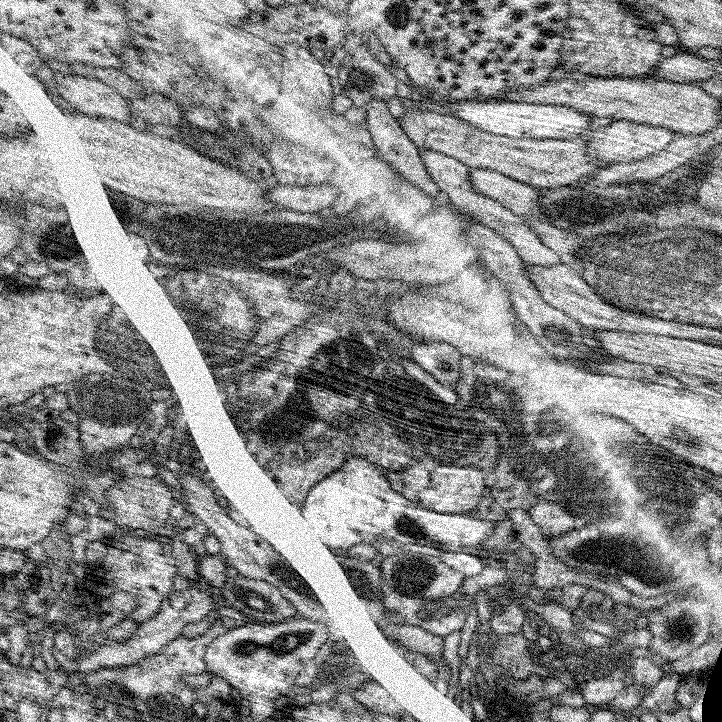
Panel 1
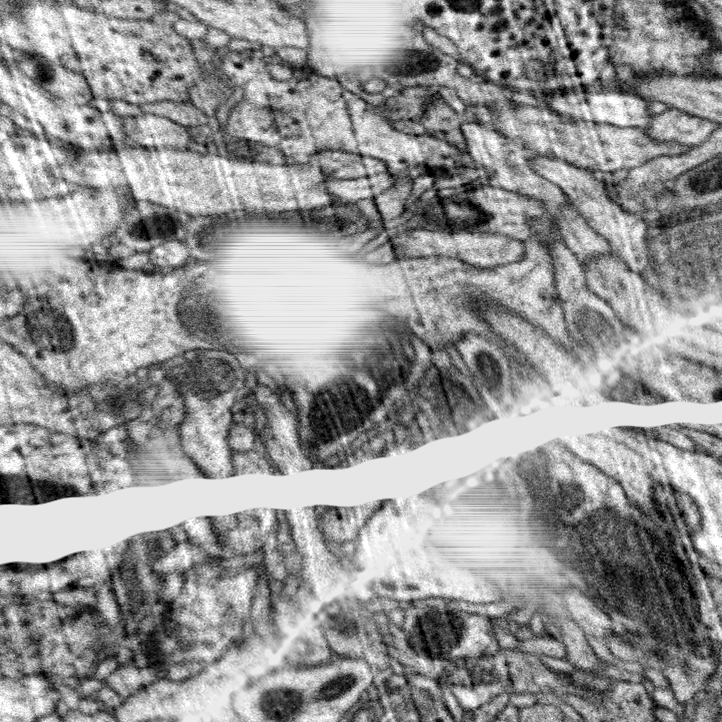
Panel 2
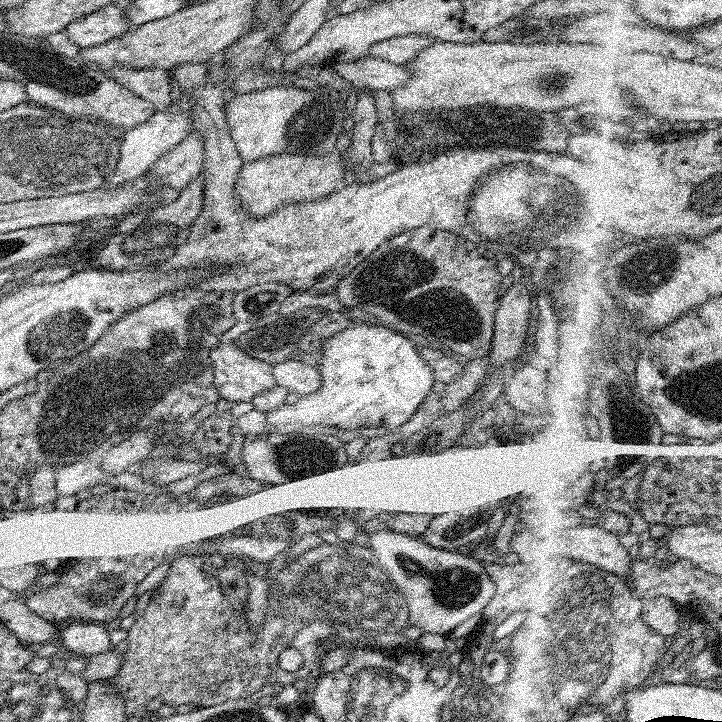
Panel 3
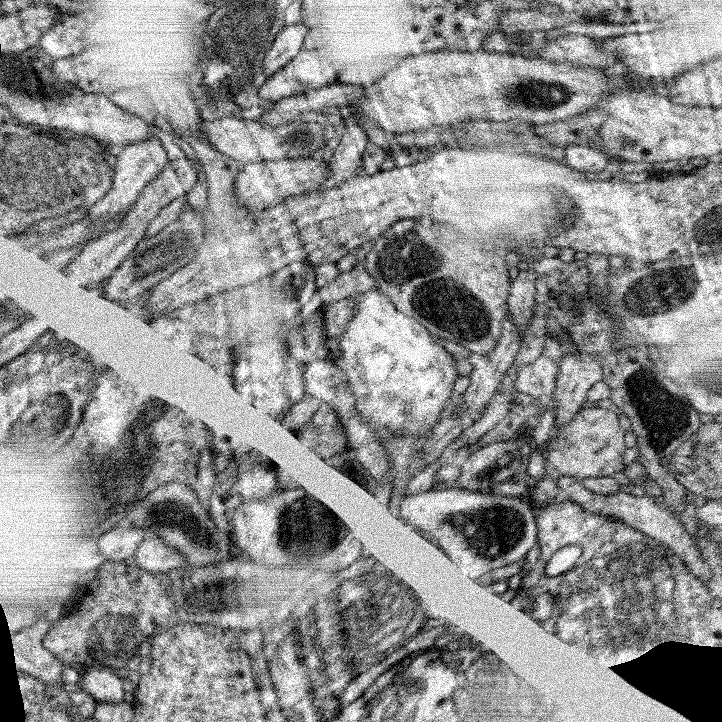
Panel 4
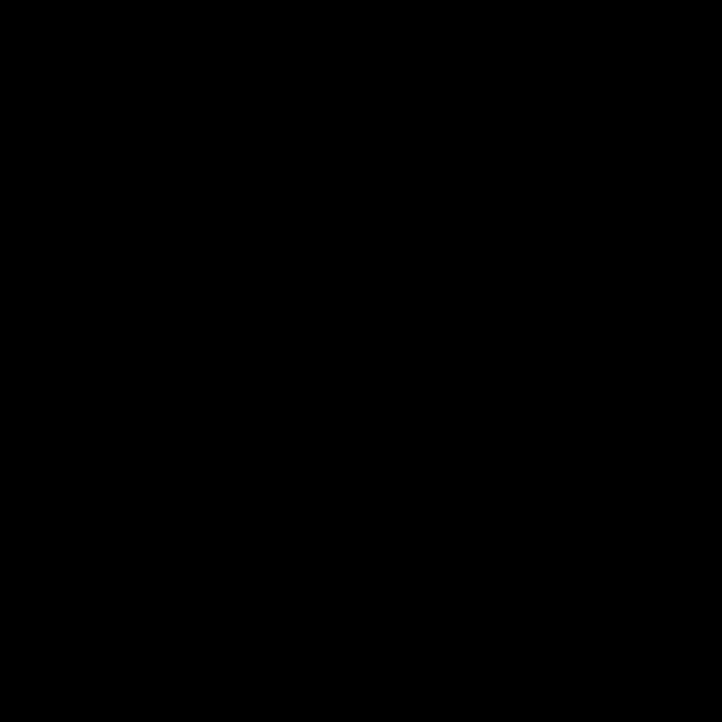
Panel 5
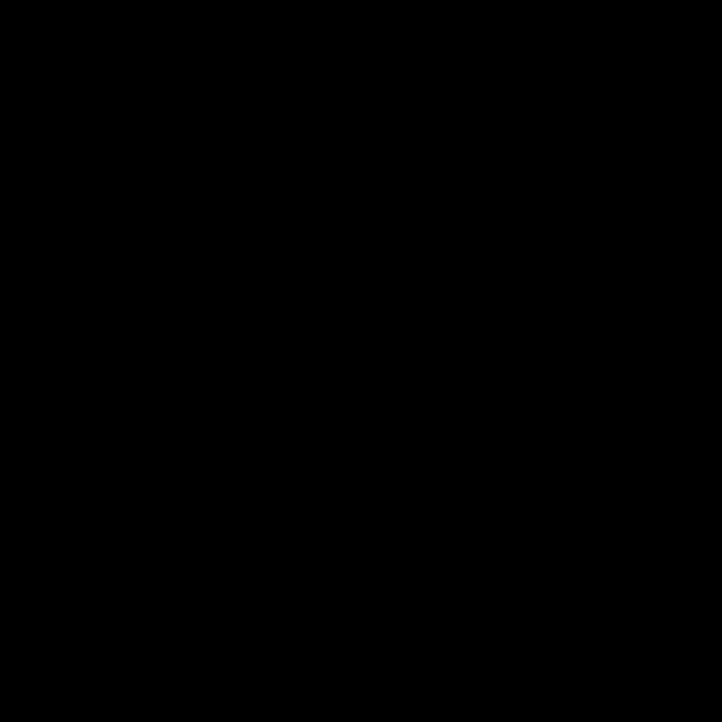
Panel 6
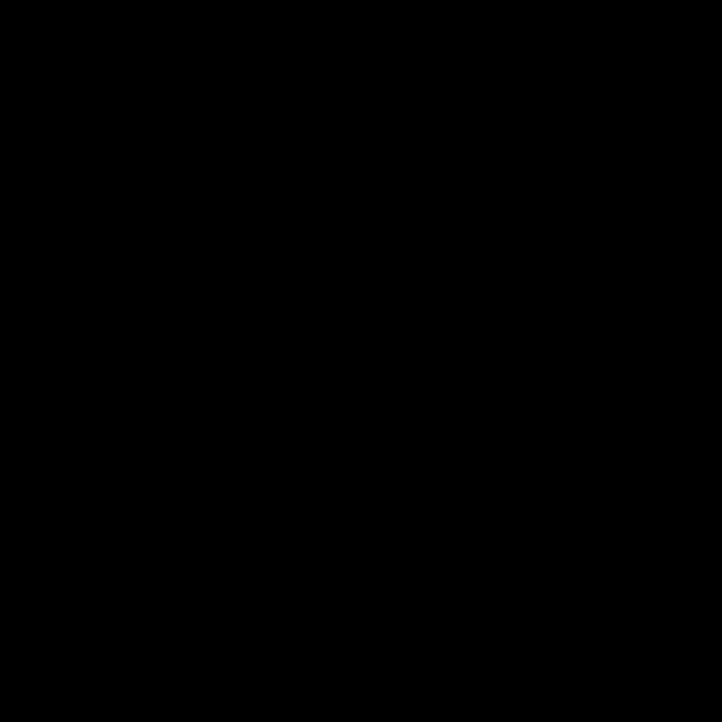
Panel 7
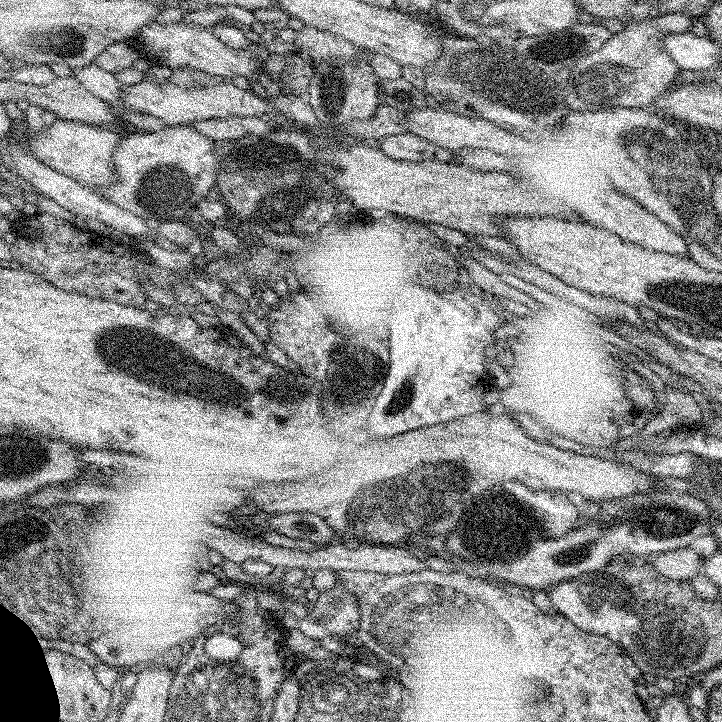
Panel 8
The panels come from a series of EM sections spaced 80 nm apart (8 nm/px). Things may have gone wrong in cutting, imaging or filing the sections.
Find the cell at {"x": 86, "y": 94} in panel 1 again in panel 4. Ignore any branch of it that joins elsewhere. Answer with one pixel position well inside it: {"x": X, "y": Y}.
{"x": 581, "y": 50}

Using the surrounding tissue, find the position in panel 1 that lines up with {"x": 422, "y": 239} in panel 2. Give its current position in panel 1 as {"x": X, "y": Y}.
{"x": 380, "y": 255}

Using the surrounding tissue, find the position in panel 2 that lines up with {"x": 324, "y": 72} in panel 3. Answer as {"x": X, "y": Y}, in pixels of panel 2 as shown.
{"x": 447, "y": 181}

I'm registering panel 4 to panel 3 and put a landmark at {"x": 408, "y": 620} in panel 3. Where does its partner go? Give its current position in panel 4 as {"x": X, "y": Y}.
{"x": 415, "y": 620}

